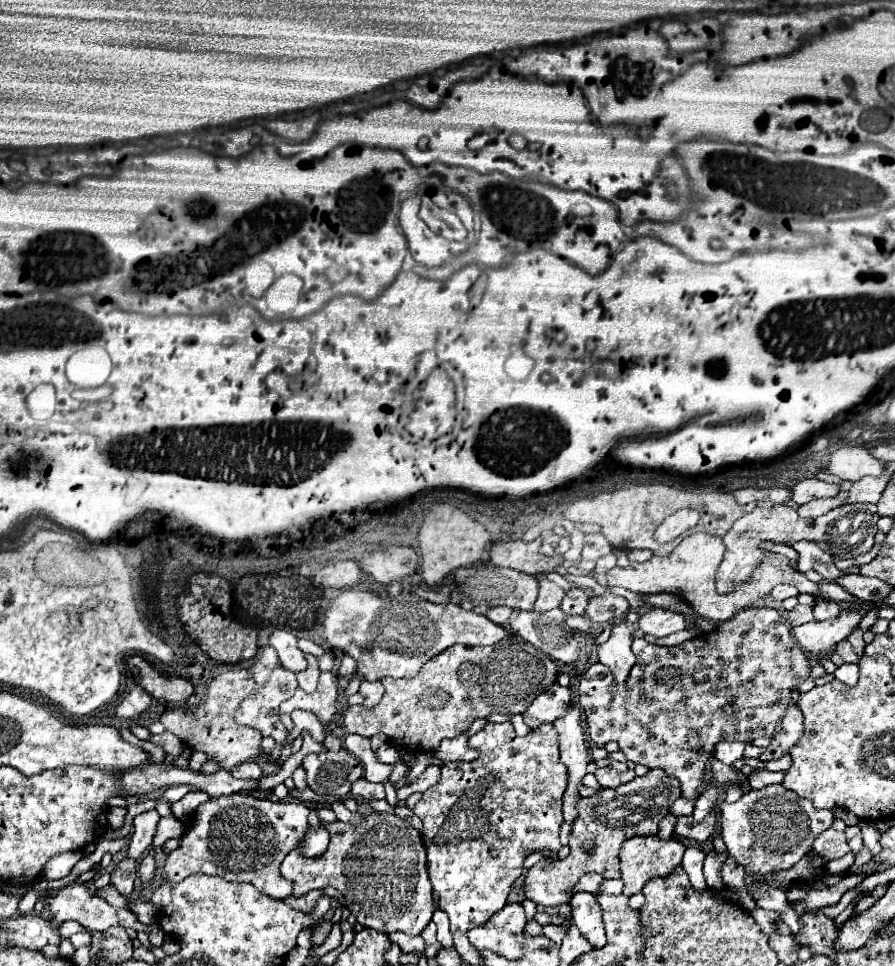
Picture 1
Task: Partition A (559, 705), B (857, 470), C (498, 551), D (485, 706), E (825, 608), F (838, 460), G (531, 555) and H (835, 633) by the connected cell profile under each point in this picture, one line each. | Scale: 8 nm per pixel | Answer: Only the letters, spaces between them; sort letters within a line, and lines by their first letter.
A
B F
C G
D
E
H

